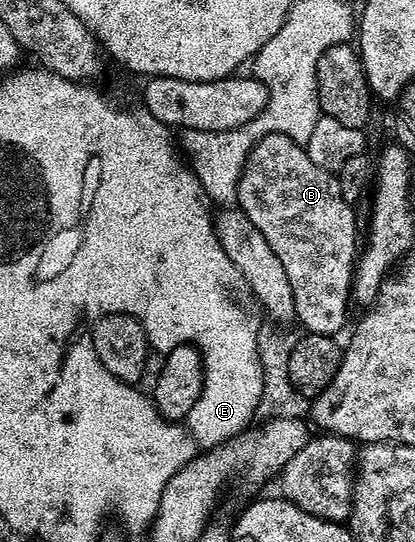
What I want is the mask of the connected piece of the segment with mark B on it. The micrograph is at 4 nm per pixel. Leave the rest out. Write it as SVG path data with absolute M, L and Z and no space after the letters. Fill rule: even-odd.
M270 134L254 145L251 152L248 153L248 159L244 161L243 179L247 182L241 183L238 189L239 211L244 212L246 218L250 218L250 222L254 222L254 226L258 226L262 238L266 238L266 242L270 242L270 250L274 250L274 254L278 254L278 262L282 262L282 270L286 270L286 278L290 278L290 286L292 287L294 302L296 303L295 319L297 321L301 320L308 332L320 334L320 330L328 330L330 300L350 300L350 297L344 292L344 280L354 280L354 269L358 263L358 244L356 248L357 209L353 205L348 204L346 198L342 198L342 190L338 186L336 176L331 172L322 170L322 166L314 166L307 147L302 144L296 144L289 136L283 136L282 134Z

